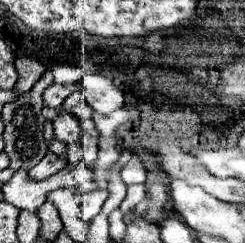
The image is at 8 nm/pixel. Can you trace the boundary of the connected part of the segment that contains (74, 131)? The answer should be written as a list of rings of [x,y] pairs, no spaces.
[[[62,108],[58,110],[58,116],[54,120],[54,136],[58,140],[62,140],[64,144],[80,140],[80,124],[78,124],[78,120],[70,112],[66,112]]]

